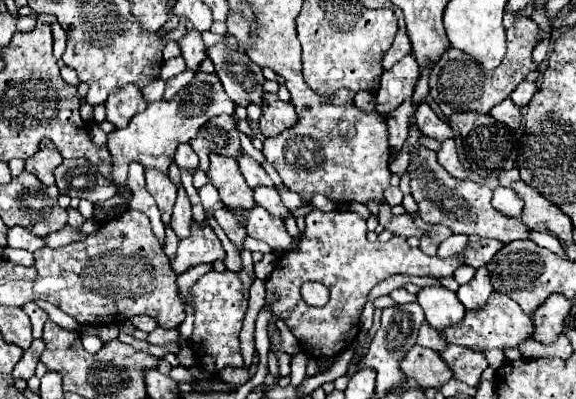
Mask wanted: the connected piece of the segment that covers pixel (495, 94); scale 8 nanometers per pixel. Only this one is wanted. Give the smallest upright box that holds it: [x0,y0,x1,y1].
[430,16,538,116]

